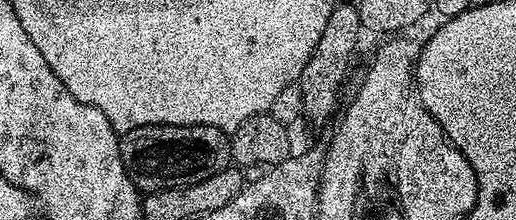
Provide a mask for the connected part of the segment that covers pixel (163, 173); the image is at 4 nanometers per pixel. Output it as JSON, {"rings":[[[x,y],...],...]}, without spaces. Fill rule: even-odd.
{"rings":[[[147,124],[135,128],[120,136],[120,153],[122,166],[126,166],[126,174],[144,194],[167,188],[185,188],[194,182],[202,182],[202,178],[210,178],[210,174],[226,170],[232,164],[232,142],[229,133],[201,124]]]}

